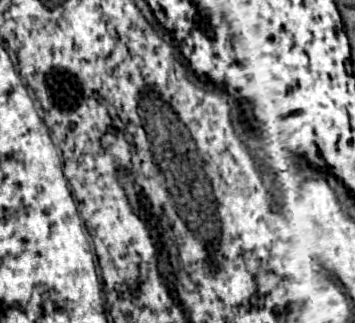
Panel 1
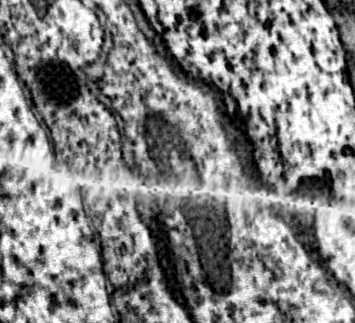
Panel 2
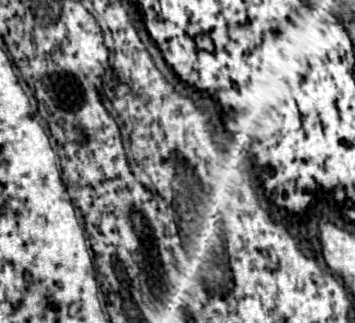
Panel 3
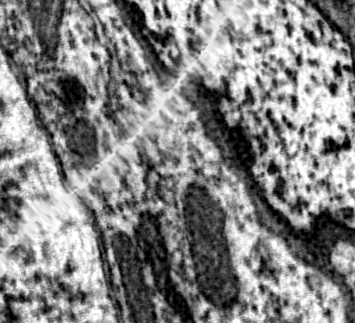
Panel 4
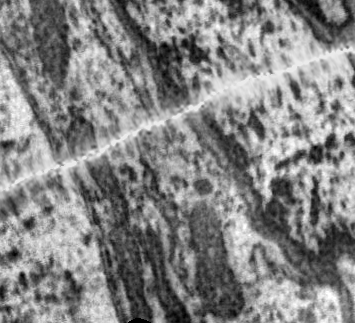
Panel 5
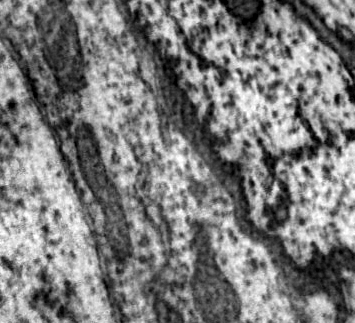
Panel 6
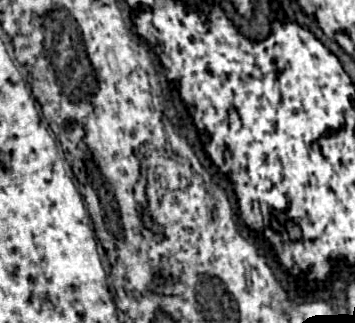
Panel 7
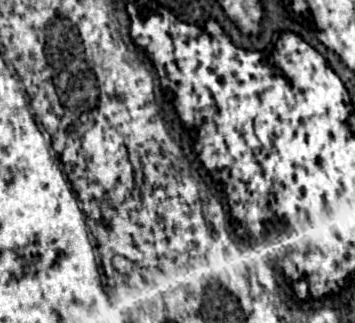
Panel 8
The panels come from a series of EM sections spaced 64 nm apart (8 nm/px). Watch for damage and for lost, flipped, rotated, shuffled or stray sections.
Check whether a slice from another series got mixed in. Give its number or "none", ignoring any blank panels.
none

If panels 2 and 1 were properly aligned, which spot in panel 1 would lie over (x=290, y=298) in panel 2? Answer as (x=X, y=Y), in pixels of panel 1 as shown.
(x=286, y=302)

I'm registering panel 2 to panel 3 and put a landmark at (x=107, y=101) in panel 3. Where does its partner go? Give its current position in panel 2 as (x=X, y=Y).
(x=103, y=94)

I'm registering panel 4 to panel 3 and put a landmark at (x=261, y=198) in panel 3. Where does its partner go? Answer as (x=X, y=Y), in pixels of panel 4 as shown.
(x=262, y=198)

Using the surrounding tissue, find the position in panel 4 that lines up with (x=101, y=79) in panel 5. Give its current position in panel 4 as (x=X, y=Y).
(x=102, y=82)

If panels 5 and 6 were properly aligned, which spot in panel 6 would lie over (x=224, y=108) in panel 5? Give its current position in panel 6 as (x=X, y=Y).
(x=220, y=112)

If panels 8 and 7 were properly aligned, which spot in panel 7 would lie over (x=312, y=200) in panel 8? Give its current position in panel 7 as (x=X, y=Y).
(x=317, y=197)

